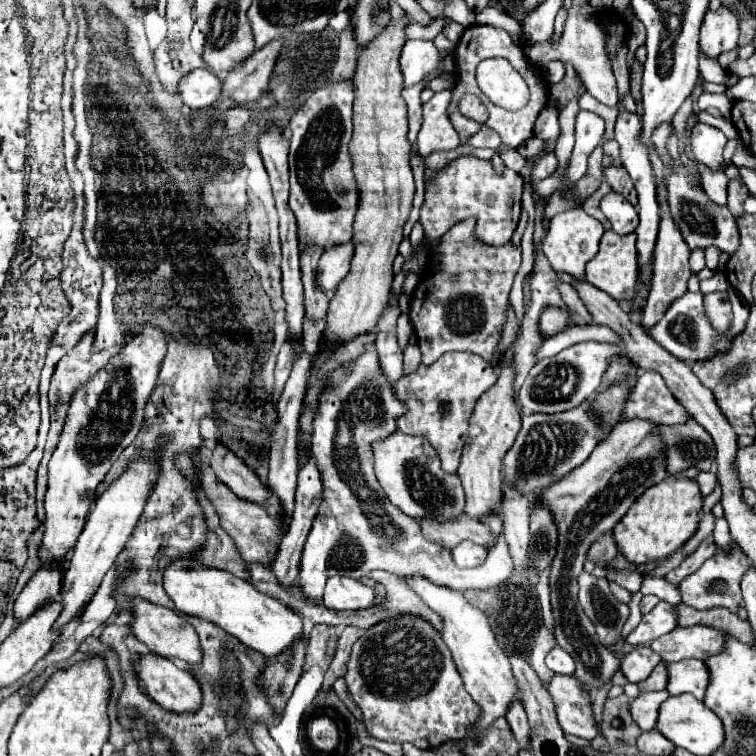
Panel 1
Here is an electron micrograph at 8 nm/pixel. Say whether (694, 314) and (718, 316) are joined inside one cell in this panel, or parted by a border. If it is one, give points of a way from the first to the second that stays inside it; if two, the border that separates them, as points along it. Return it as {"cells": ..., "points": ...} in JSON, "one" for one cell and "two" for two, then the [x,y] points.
{"cells":"two","points":[[704,295],[705,314],[713,330],[720,333],[720,335],[725,335],[731,327],[733,317],[729,291]]}

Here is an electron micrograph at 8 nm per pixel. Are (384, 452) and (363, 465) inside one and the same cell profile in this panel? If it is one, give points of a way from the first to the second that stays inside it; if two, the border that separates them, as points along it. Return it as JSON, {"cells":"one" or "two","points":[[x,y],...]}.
{"cells":"two","points":[[397,431],[394,431],[393,434],[386,438],[373,442],[372,451],[375,476],[381,488],[385,491],[389,502],[398,508]]}

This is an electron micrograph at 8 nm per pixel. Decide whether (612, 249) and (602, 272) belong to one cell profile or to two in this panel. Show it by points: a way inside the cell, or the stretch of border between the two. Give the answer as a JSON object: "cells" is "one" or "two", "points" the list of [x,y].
{"cells":"one","points":[[603,265]]}

